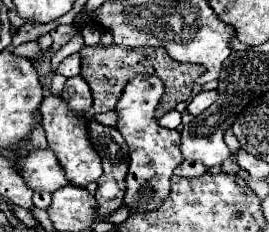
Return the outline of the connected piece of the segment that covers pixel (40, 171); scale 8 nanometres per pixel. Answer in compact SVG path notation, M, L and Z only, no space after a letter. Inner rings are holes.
M35 150L17 164L21 166L21 176L27 178L27 184L33 190L57 192L65 184L71 184L51 150Z

